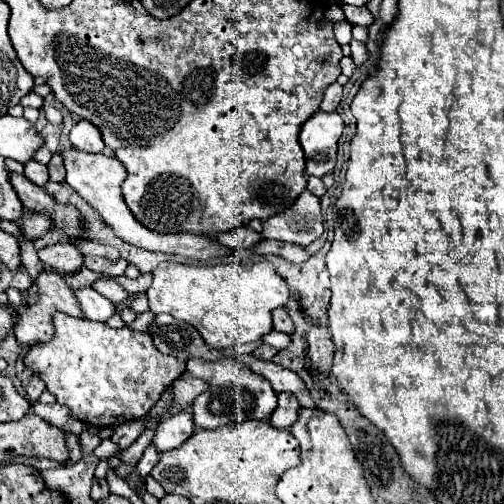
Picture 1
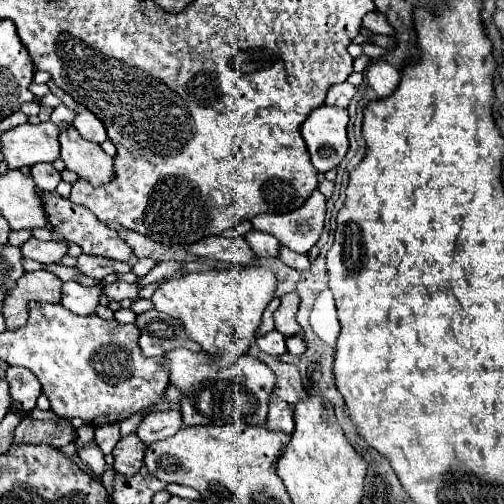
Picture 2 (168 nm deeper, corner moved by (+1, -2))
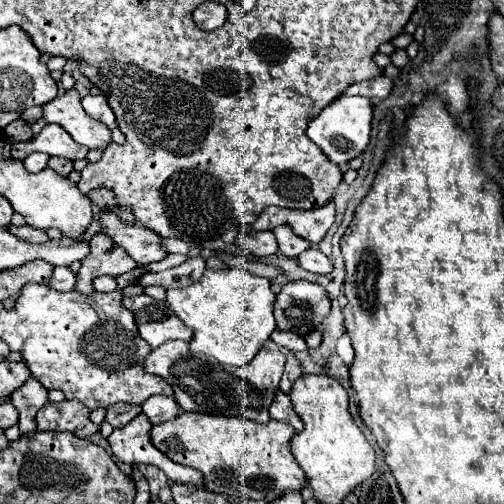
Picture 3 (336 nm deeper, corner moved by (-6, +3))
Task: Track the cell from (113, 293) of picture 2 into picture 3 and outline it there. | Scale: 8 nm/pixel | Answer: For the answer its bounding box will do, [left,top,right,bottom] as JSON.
[138,256,206,290]

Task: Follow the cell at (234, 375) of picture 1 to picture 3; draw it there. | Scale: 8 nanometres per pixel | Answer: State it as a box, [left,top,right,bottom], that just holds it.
[144,340,284,422]

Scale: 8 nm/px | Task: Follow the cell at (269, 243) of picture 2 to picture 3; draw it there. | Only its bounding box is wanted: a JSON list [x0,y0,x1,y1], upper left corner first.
[274,226,312,258]

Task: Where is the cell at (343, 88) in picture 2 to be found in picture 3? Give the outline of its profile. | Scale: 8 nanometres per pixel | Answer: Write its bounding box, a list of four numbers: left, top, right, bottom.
[344,76,394,102]

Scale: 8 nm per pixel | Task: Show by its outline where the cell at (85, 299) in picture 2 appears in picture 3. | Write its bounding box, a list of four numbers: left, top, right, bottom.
[50,266,74,292]

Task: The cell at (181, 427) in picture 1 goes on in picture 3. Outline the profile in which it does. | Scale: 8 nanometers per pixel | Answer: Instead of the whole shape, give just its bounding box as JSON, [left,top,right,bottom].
[142,396,180,424]

